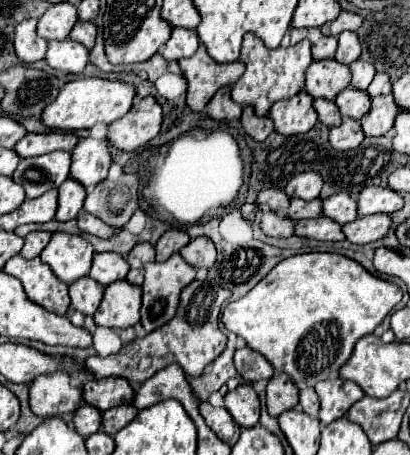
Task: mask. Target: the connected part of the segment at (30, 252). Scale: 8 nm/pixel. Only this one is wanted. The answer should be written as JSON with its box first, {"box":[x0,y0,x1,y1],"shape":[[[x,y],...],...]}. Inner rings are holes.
{"box":[21,232,51,260],"shape":[[[29,232],[25,236],[25,246],[21,250],[21,256],[27,258],[27,260],[39,256],[41,250],[47,246],[49,238],[51,238],[51,232]]]}

